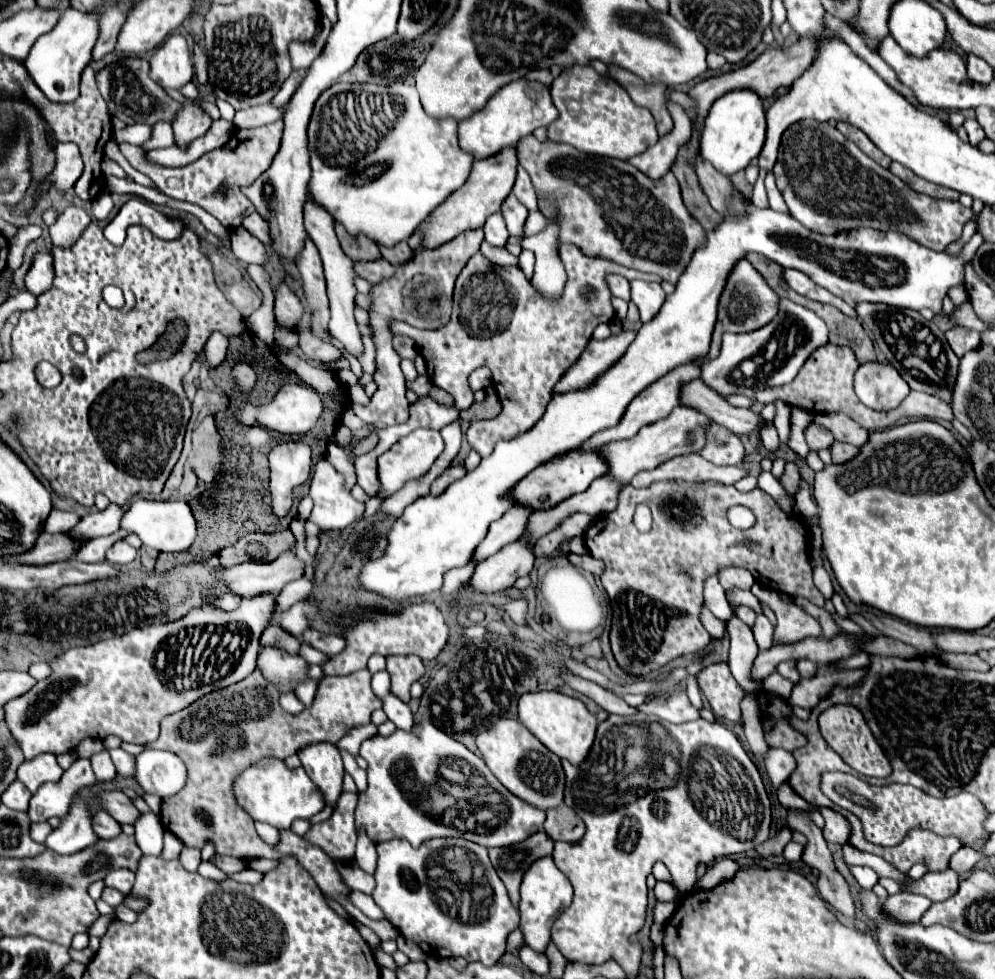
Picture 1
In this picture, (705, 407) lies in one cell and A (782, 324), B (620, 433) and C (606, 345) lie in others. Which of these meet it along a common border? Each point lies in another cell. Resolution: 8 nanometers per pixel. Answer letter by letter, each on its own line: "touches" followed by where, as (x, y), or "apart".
A: touches (712, 389)
B: touches (681, 388)
C: apart

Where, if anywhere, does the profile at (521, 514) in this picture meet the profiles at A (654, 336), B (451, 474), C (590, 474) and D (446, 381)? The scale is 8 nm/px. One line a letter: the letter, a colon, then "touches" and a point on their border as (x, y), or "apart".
A: touches (487, 532)
B: apart
C: touches (523, 506)
D: apart

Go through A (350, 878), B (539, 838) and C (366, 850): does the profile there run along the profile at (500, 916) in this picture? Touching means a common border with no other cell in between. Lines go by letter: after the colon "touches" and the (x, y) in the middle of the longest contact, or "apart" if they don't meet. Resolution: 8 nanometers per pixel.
A: touches (375, 884)
B: touches (501, 880)
C: touches (376, 860)

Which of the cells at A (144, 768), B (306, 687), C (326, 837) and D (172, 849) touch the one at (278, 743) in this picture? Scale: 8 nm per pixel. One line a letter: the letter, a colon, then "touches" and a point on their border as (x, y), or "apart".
A: touches (184, 764)
B: touches (314, 695)
C: touches (318, 846)
D: touches (175, 835)

